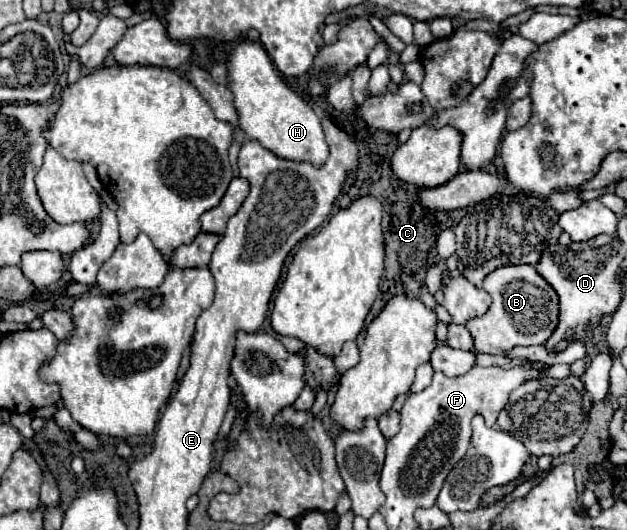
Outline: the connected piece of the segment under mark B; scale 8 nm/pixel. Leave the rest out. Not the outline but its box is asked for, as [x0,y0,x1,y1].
[465,266,559,354]

